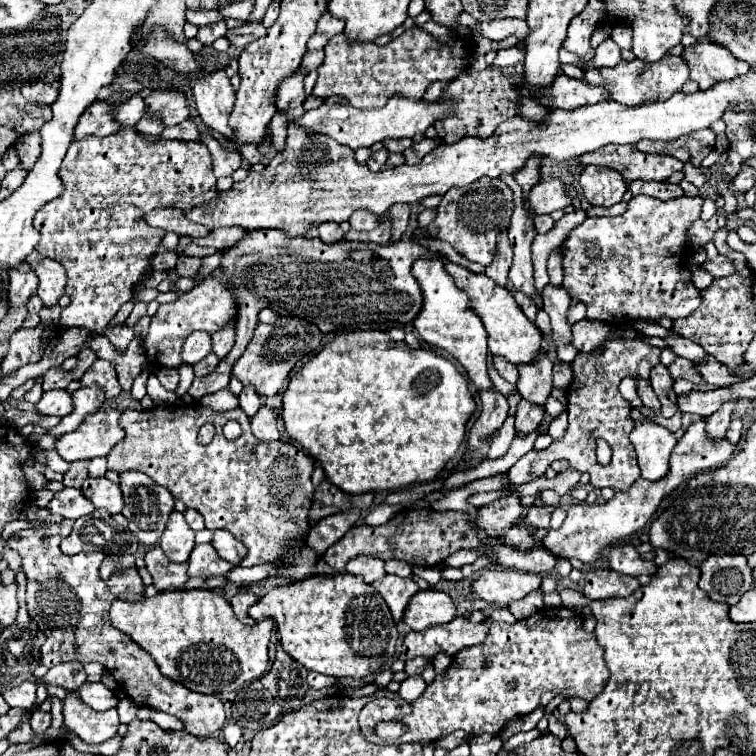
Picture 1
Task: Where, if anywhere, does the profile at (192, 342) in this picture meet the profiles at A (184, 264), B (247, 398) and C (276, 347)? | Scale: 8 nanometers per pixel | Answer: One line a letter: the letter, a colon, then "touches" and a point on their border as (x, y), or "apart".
A: apart
B: apart
C: apart

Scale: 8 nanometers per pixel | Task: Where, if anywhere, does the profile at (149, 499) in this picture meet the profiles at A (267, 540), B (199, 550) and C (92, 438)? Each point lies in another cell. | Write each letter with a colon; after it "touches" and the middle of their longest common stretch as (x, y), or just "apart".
A: touches (151, 479)
B: apart
C: apart

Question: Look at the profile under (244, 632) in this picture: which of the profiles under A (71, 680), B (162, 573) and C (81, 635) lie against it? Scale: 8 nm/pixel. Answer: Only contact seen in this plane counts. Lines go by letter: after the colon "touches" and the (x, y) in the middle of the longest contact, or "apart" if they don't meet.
A: apart
B: touches (171, 590)
C: touches (148, 653)

